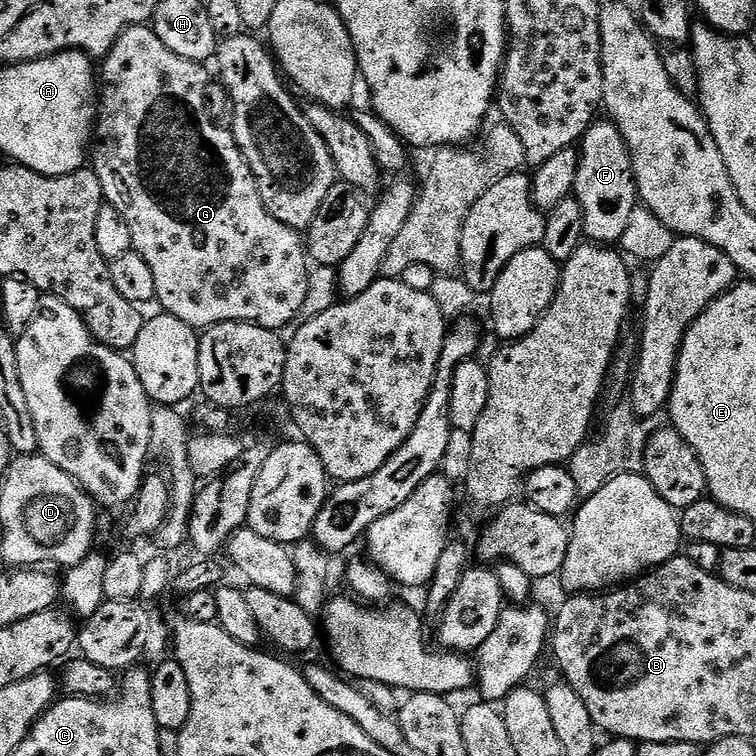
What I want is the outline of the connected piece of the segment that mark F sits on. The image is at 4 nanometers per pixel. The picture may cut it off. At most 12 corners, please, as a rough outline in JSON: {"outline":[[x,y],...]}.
{"outline":[[607,118],[578,145],[574,199],[591,243],[638,209],[632,155]]}

